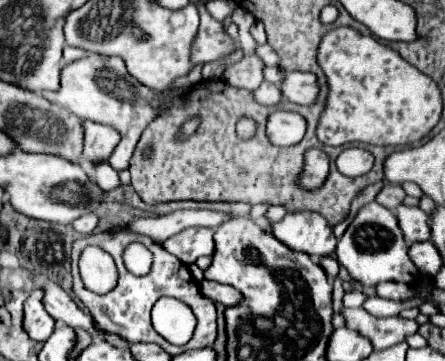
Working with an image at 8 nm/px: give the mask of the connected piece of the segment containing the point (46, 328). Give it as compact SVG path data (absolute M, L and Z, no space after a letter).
M32 290L26 306L24 306L26 318L24 318L24 328L36 342L46 342L48 336L54 332L56 320L46 312L42 304L42 290Z

